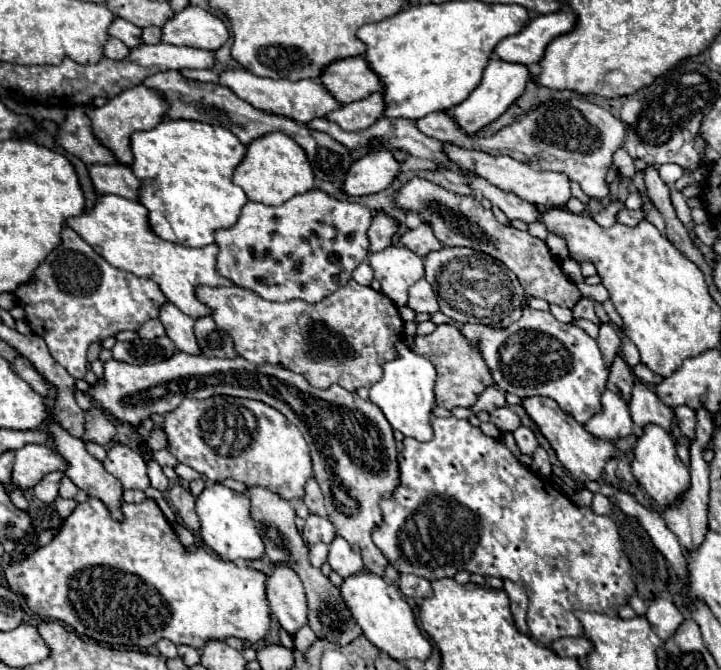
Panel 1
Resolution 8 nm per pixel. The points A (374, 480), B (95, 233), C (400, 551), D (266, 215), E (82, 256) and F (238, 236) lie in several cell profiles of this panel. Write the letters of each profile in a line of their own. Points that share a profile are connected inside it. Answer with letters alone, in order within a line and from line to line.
A
B
C
D F
E

